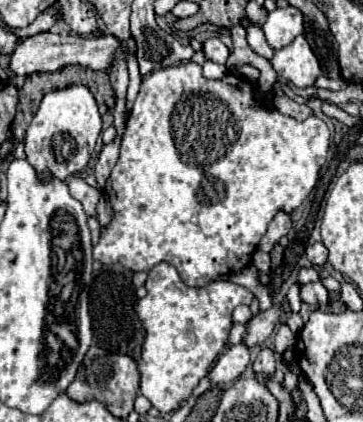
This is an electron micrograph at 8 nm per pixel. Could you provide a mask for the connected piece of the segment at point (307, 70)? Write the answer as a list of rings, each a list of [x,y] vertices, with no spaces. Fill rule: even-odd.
[[[296,36],[292,44],[278,50],[272,58],[272,68],[298,88],[308,88],[320,76],[320,64],[304,36]]]

